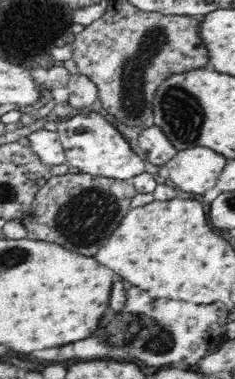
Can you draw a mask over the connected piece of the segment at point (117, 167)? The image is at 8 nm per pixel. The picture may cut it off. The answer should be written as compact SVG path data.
M90 110L70 119L58 120L57 133L64 147L66 163L93 177L127 180L138 176L144 169L144 160L138 157L124 135L101 113Z

